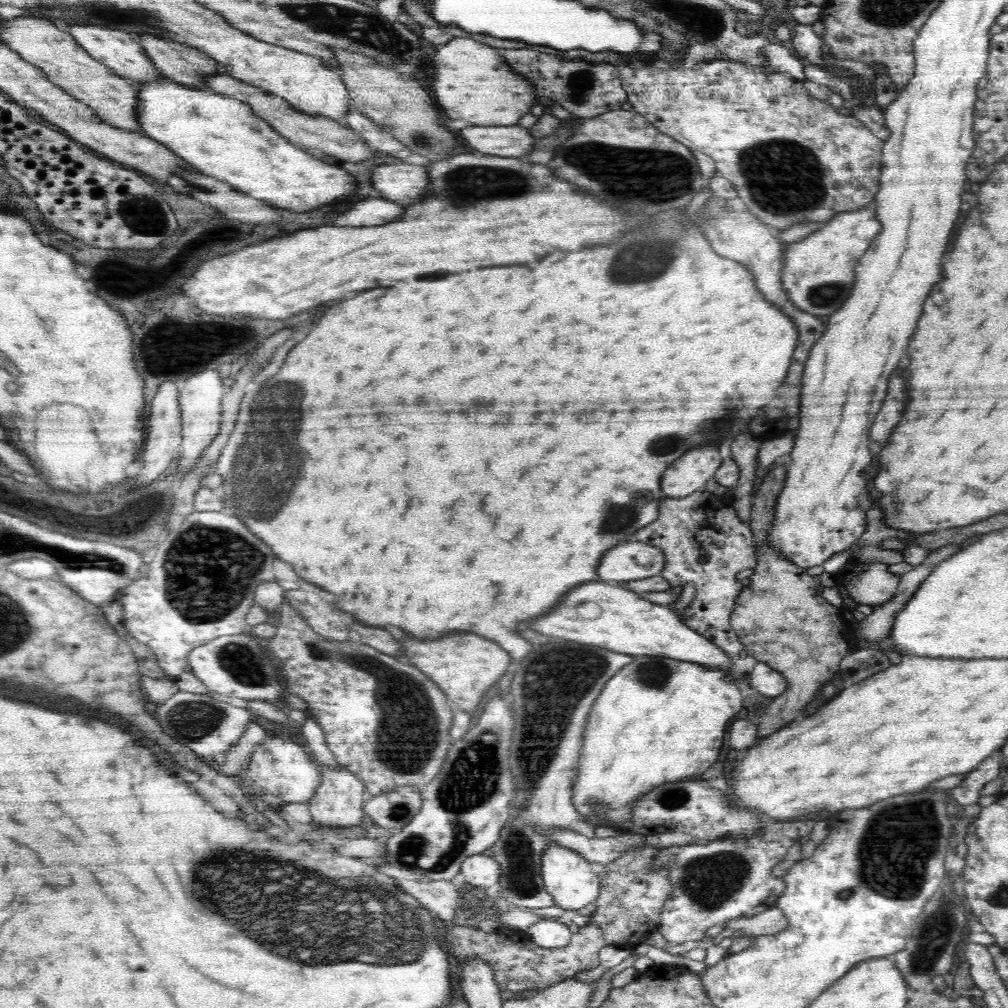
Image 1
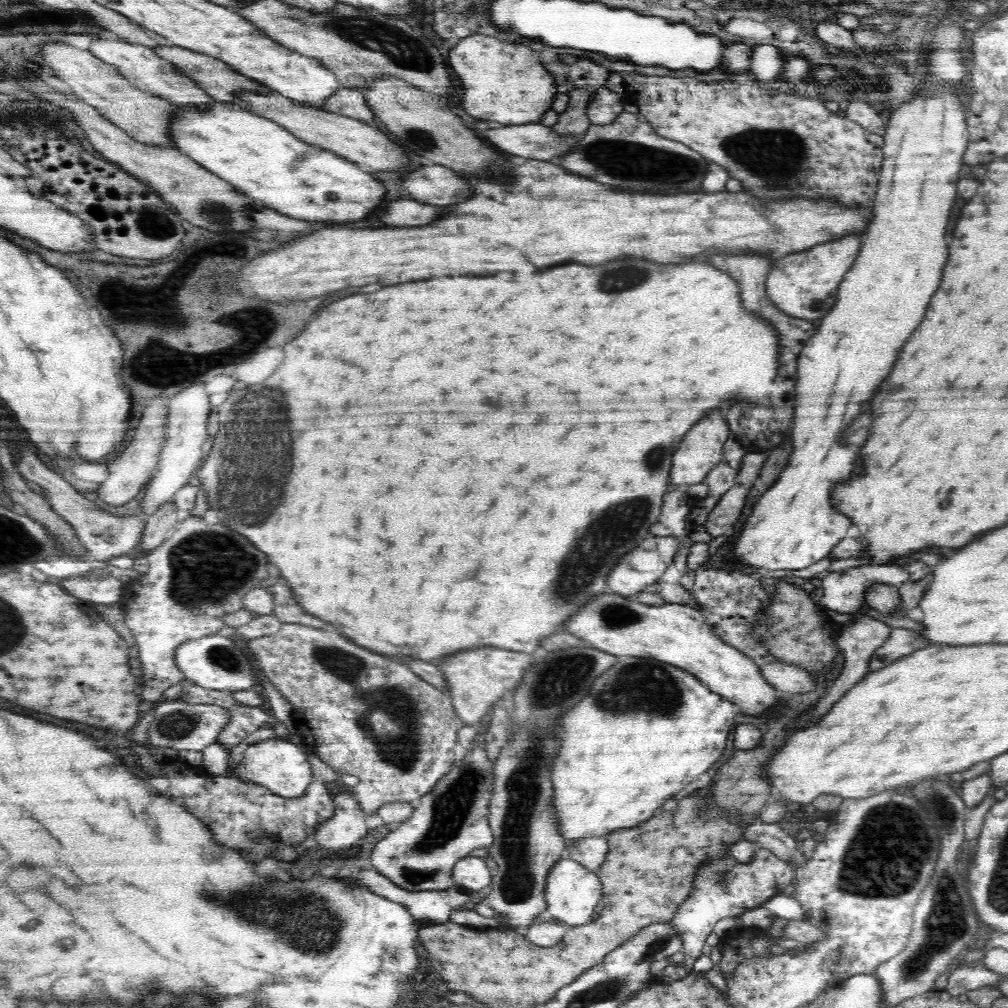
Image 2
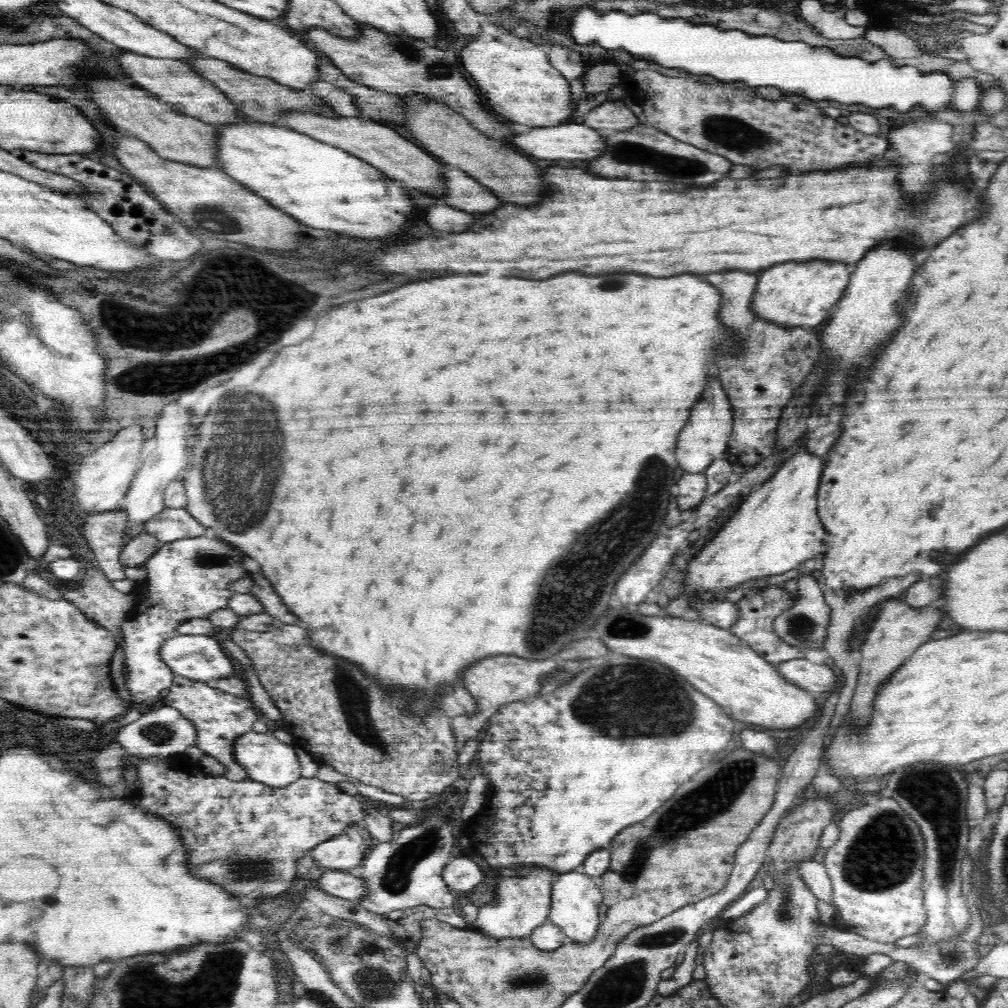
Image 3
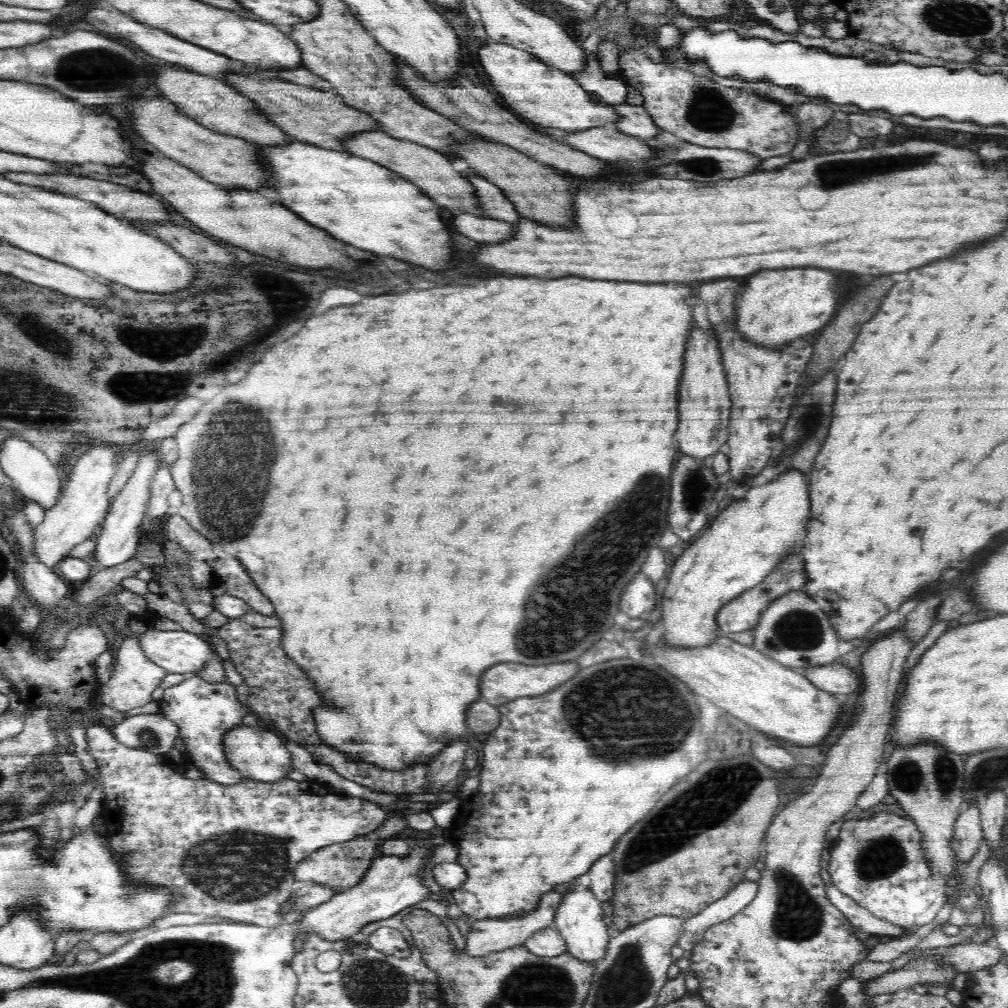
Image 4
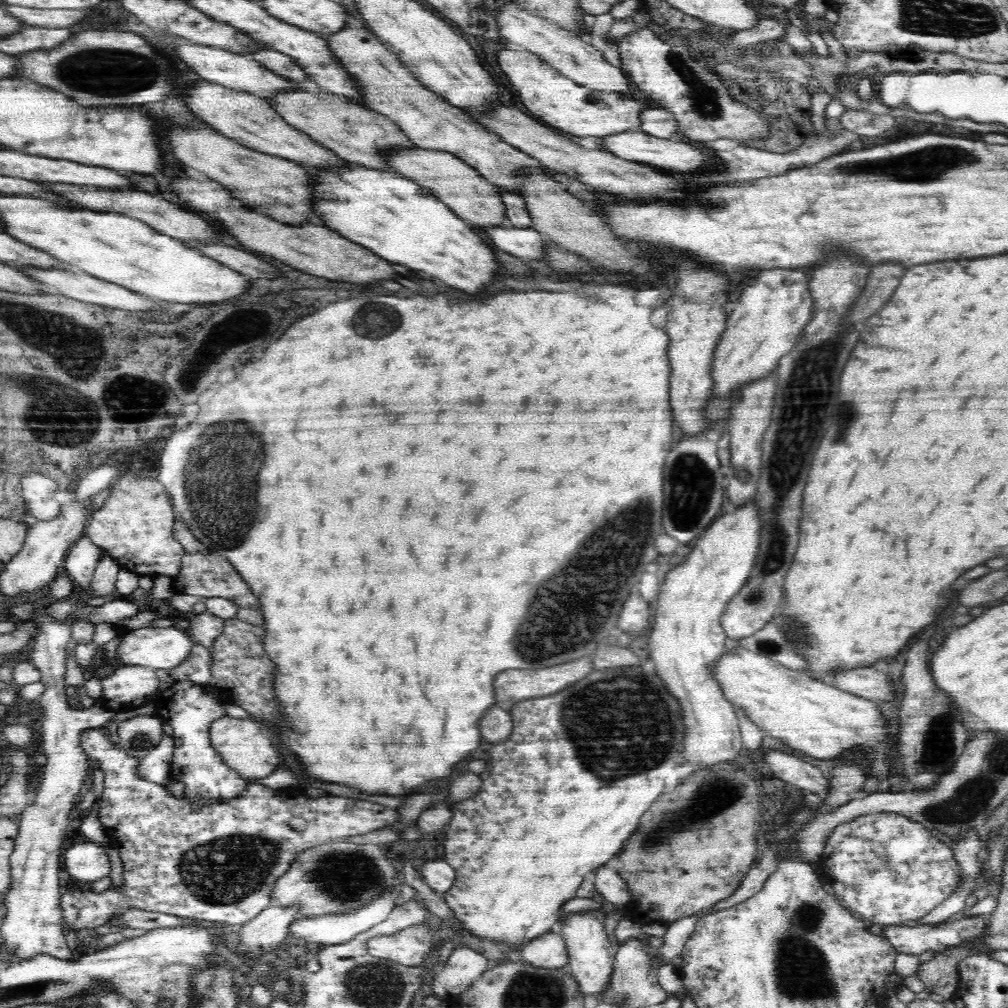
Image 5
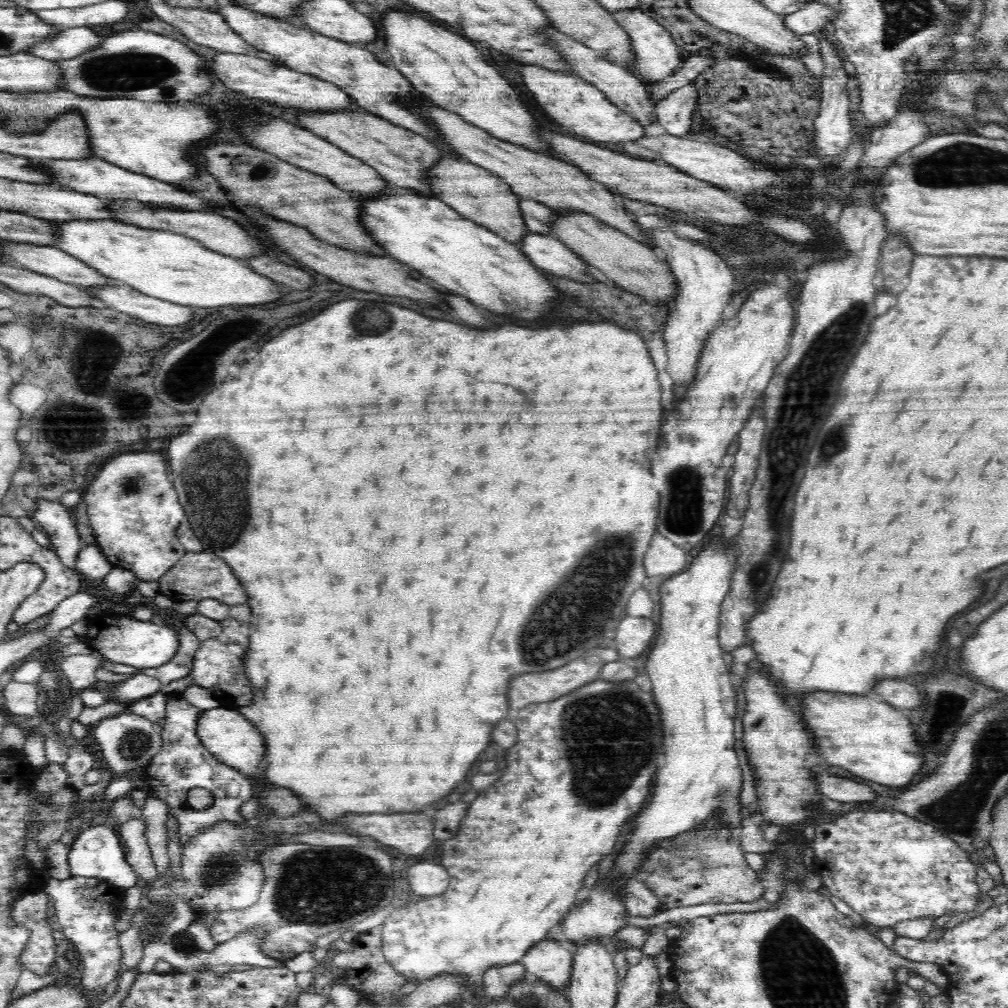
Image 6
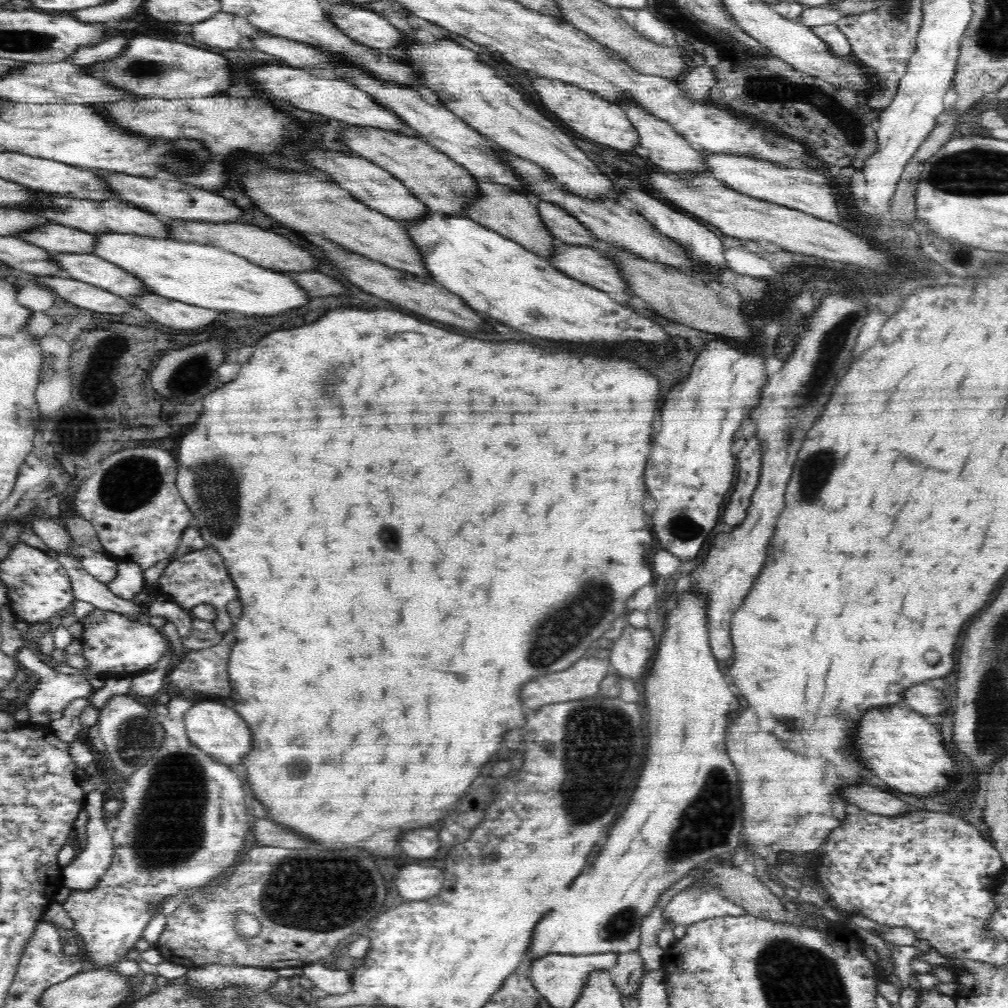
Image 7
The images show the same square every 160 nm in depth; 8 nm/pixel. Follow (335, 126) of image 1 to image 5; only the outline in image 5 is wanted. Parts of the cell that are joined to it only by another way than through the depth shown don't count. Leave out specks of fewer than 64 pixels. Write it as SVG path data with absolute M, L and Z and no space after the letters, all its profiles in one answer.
M401 148L388 149L383 152L383 158L389 168L400 172L403 177L416 180L416 184L430 188L454 214L466 220L471 227L506 227L503 226L505 217L504 203L501 199L500 187L488 182L478 174L475 168L460 160L448 151L433 151L426 149Z

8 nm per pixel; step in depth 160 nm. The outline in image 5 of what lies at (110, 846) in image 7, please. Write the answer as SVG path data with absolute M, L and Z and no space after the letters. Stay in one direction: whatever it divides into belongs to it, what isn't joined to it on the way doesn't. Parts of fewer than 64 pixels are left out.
M89 839L71 846L63 857L72 884L80 887L110 874L108 854L104 847Z

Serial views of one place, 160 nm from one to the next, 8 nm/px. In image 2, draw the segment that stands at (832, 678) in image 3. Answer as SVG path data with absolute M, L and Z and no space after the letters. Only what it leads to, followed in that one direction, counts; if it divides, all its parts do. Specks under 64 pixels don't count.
M776 660L762 665L760 672L782 694L803 693L816 688L816 679L812 672L786 662Z

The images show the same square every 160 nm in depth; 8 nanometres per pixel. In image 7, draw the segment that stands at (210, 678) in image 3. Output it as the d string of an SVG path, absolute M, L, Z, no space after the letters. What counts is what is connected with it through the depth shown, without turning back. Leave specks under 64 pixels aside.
M96 608L81 620L83 657L89 662L90 674L104 677L135 676L148 666L156 664L168 649L168 641L162 632L147 621L128 619L117 612Z

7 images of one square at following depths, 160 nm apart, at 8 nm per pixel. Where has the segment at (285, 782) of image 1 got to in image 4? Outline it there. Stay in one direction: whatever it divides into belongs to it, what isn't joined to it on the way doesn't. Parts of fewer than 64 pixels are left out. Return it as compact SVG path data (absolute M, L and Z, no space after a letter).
M243 723L238 724L232 730L228 730L222 739L228 763L240 771L245 780L252 778L264 783L278 782L284 780L288 772L295 770L290 752L286 748L286 739L271 731L262 730L258 725L250 727Z

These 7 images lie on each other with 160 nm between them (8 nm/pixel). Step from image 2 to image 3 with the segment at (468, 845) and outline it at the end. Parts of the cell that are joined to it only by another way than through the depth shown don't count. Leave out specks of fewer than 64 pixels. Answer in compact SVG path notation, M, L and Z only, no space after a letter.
M450 790L449 795L440 800L440 804L431 802L433 809L427 807L419 819L401 829L394 840L374 843L374 847L363 858L364 867L360 875L368 885L368 896L362 896L358 902L366 910L384 916L390 912L424 905L432 908L457 906L454 892L442 878L445 866L461 855L452 834L452 812L462 807L462 794L454 791Z

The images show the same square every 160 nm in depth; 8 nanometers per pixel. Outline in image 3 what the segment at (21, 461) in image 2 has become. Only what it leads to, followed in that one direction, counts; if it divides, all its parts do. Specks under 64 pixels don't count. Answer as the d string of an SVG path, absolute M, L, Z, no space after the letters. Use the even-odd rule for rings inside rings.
M166 507L143 524L144 533L154 536L160 544L182 538L198 538L204 536L207 529L186 508ZM116 511L95 512L82 515L82 534L109 581L122 580L125 568L120 563L127 536L128 513Z

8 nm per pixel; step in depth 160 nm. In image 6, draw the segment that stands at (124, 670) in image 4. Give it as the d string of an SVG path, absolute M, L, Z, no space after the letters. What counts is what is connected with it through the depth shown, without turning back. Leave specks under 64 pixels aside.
M140 673L117 683L108 700L109 702L123 704L124 702L149 697L160 692L160 690L161 682L156 677Z

